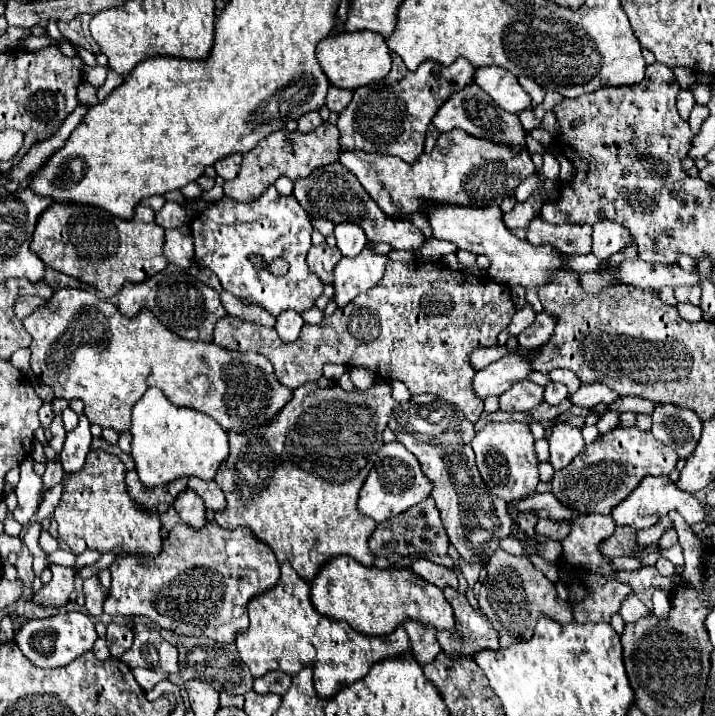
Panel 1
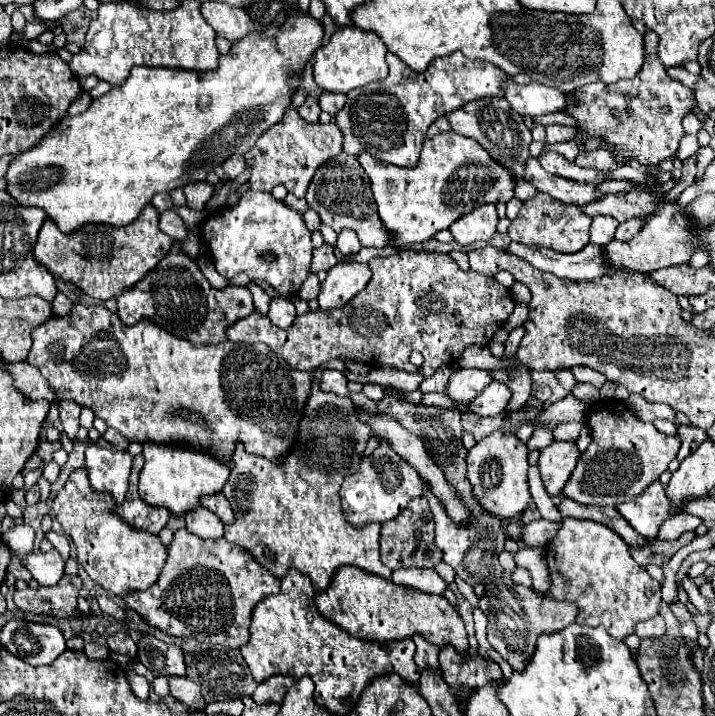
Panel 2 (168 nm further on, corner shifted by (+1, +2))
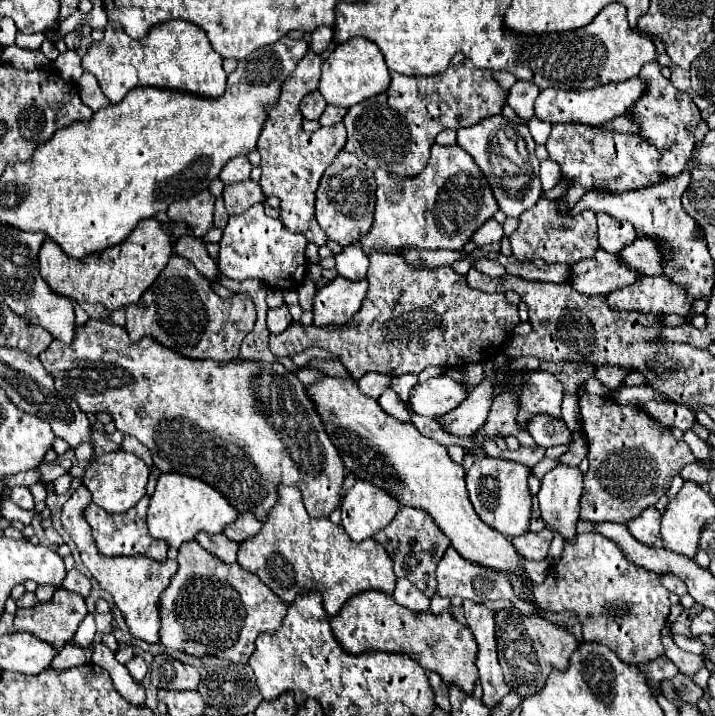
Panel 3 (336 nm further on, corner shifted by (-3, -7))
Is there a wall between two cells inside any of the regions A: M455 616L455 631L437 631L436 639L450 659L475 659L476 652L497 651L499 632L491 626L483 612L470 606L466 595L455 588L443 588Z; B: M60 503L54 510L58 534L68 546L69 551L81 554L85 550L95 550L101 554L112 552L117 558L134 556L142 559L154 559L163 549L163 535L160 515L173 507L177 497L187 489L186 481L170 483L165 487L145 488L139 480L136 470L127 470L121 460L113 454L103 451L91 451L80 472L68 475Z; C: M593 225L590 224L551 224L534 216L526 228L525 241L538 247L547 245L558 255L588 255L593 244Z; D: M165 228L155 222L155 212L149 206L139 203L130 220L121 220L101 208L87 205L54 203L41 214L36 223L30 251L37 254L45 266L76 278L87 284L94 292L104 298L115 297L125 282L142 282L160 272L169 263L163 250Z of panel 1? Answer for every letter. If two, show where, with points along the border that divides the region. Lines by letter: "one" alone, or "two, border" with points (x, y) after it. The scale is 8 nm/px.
A: one
B: two, border (127, 470), (125, 472), (124, 484), (128, 496), (147, 513), (154, 513), (159, 516)
C: one
D: one

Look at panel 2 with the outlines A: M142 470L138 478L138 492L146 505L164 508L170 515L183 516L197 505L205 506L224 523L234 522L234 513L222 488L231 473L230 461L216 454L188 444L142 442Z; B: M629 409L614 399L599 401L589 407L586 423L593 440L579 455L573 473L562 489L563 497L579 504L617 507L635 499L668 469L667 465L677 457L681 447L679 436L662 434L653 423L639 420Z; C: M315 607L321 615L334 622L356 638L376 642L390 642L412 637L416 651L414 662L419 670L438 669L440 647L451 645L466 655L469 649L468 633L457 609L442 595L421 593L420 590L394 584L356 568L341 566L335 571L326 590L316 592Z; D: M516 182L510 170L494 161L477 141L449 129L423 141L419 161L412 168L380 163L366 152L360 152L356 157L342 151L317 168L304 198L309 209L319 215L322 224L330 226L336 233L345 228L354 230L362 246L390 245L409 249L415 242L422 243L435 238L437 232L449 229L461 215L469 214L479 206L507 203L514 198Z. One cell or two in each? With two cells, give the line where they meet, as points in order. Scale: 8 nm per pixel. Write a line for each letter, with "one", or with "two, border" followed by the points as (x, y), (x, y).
A: two, border (221, 493), (217, 492), (202, 496), (199, 499), (200, 504)
B: one
C: two, border (412, 637), (415, 633), (420, 633), (439, 647)
D: two, border (356, 157), (368, 178), (378, 217), (389, 231), (389, 244)

